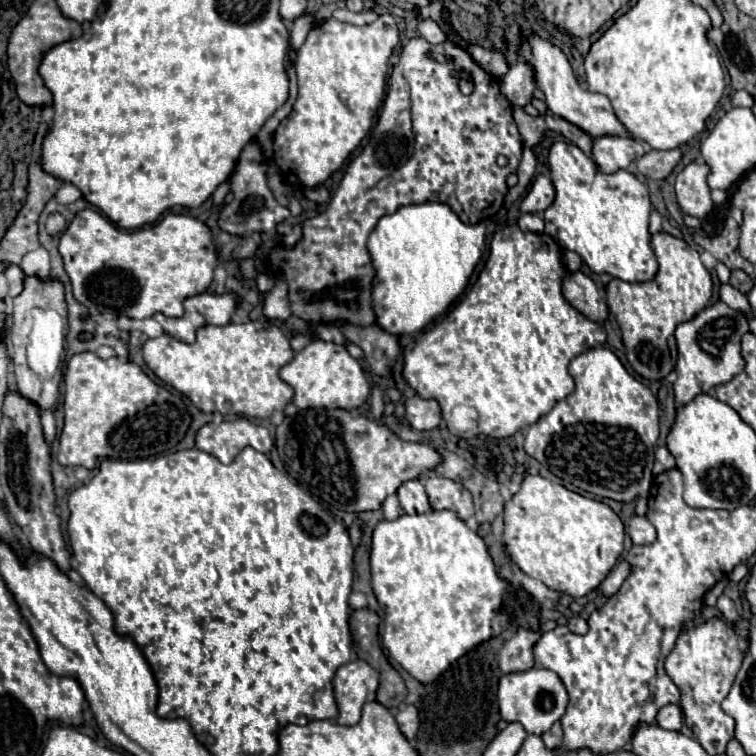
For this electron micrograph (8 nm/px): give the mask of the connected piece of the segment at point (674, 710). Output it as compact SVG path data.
M667 704L657 712L657 724L665 730L681 730L683 726L683 716L681 708L675 704Z

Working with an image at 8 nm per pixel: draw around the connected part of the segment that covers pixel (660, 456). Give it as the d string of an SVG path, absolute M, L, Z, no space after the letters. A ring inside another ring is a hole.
M657 446L655 448L655 466L653 466L653 474L661 474L665 470L671 470L675 466L675 458L671 456L671 452L667 452L665 446Z

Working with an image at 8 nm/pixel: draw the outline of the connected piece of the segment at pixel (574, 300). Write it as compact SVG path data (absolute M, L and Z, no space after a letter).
M583 272L569 274L565 278L563 296L569 300L571 306L575 306L583 316L587 316L593 322L603 324L609 318L609 308L603 296L599 294L595 282Z

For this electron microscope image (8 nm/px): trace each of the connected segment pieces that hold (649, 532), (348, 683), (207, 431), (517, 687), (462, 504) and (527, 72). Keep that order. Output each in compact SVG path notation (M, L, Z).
M633 516L629 522L629 536L633 544L653 544L657 532L645 516Z
M353 660L345 666L341 666L335 672L333 678L333 688L335 688L335 700L337 700L337 708L339 708L339 716L337 722L345 724L345 726L353 726L359 722L361 718L361 708L368 701L375 700L376 691L379 686L379 674L371 668L365 660Z
M237 418L233 422L221 422L219 426L211 422L205 424L195 436L195 446L217 456L223 464L229 464L245 446L269 454L273 440L267 428L257 426L247 418Z
M531 668L525 672L511 672L501 676L497 696L501 718L507 722L519 722L529 734L537 736L547 732L553 726L553 722L557 722L565 714L569 702L569 694L561 678L545 668Z
M433 476L425 482L429 504L435 510L453 510L461 520L467 520L475 514L471 494L457 482L441 476Z
M517 62L509 68L507 74L501 76L499 80L503 96L515 106L525 106L533 98L535 90L535 78L533 78L533 68L525 62Z

